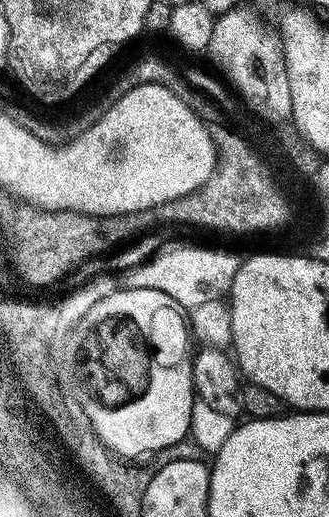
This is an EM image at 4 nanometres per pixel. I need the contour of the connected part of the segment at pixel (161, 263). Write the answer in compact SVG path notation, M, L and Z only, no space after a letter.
M163 247L148 263L143 263L124 275L116 274L114 279L119 289L157 289L173 297L173 301L177 301L180 307L190 309L205 301L223 299L237 277L240 262L240 256L235 256L233 252L214 251L211 247Z

